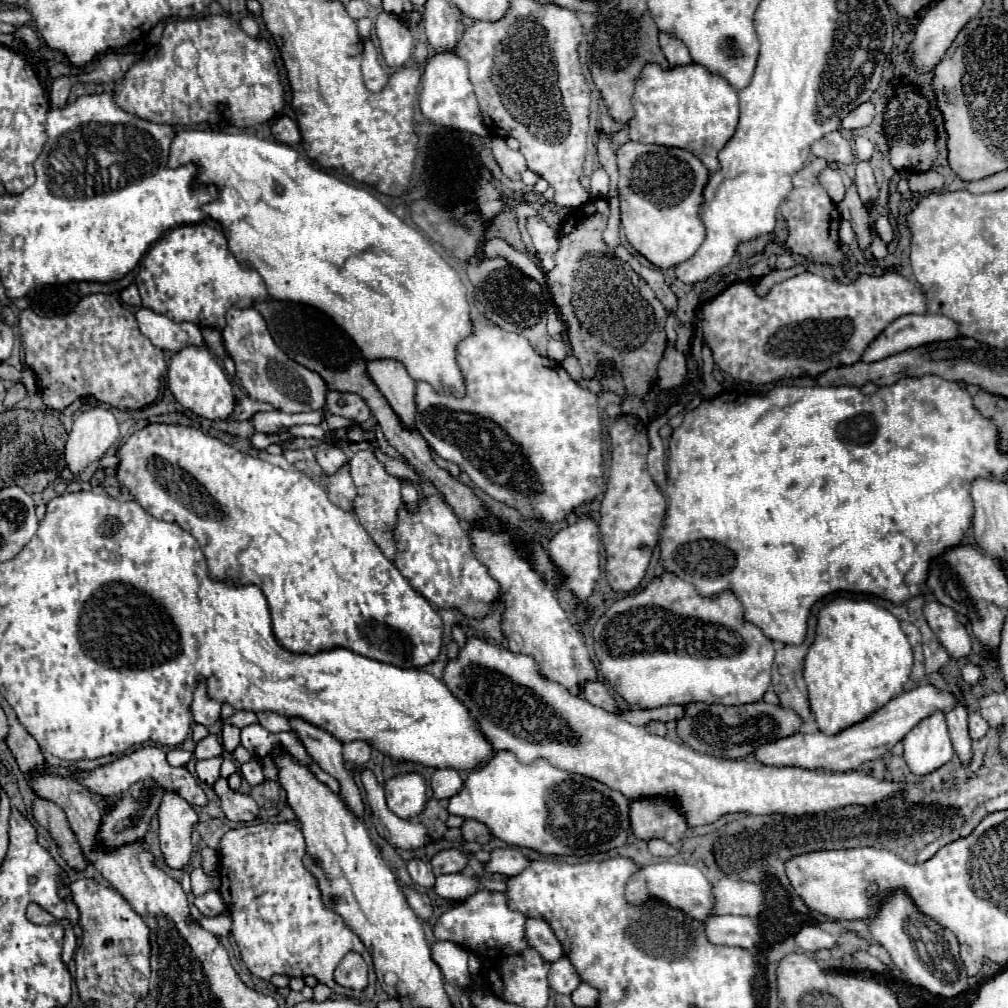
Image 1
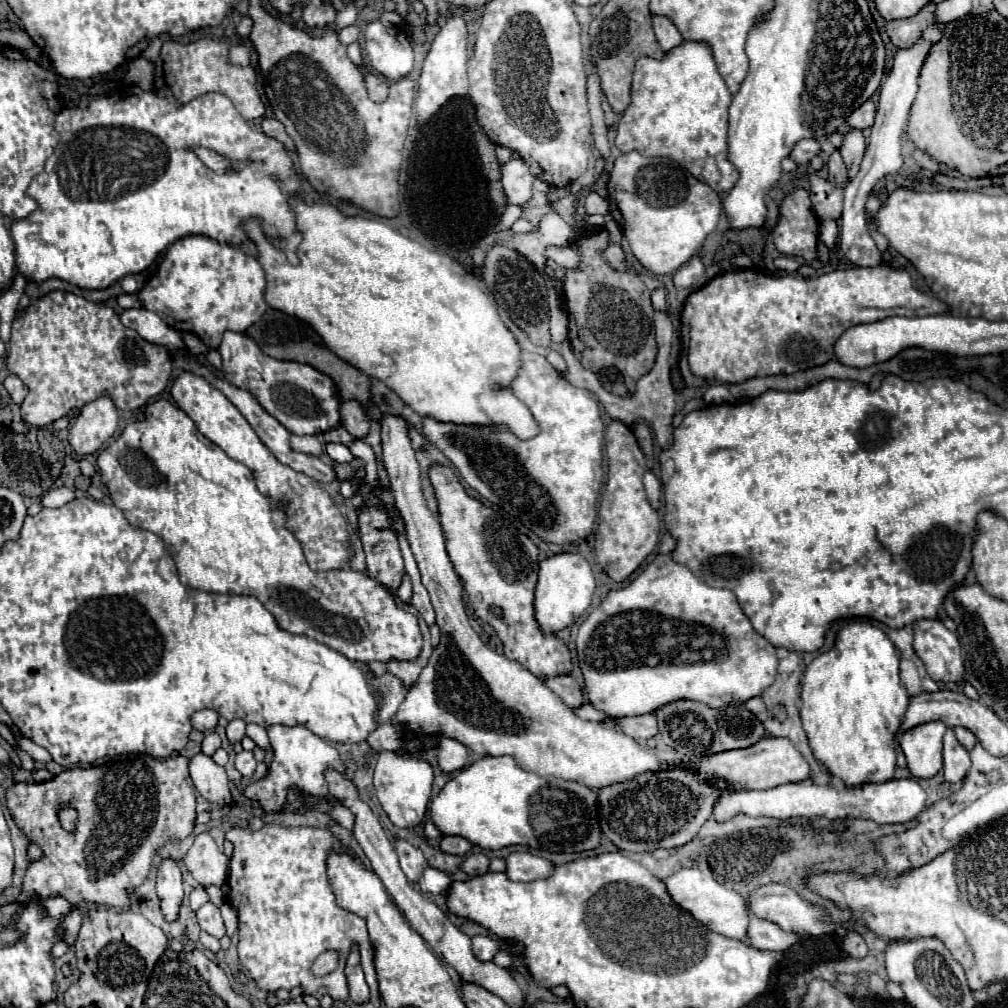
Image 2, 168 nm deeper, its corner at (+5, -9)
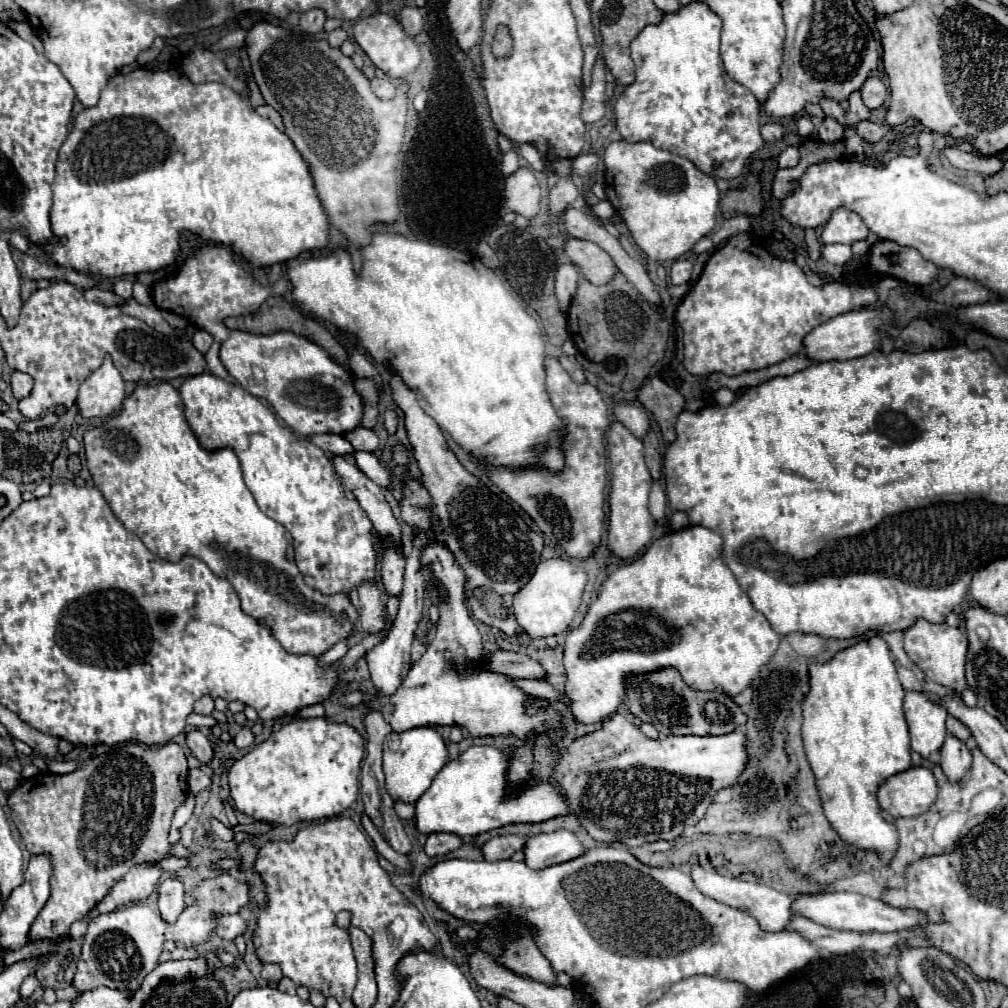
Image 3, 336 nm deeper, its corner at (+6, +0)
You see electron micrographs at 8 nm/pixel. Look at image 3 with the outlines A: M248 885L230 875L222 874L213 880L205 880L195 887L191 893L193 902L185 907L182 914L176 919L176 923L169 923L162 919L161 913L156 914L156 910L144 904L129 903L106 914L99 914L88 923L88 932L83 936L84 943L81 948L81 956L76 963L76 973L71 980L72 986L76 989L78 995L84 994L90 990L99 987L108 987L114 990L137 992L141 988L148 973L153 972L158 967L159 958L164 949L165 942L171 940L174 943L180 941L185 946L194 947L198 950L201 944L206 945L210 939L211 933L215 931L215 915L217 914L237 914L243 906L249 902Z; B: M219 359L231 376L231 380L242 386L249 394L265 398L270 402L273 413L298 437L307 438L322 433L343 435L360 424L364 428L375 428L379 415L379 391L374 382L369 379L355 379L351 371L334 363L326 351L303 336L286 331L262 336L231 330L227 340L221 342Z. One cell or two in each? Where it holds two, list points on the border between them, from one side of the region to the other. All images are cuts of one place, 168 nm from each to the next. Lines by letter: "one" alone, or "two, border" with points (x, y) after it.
A: one
B: two, border (354, 378), (353, 388), (362, 403), (360, 423)

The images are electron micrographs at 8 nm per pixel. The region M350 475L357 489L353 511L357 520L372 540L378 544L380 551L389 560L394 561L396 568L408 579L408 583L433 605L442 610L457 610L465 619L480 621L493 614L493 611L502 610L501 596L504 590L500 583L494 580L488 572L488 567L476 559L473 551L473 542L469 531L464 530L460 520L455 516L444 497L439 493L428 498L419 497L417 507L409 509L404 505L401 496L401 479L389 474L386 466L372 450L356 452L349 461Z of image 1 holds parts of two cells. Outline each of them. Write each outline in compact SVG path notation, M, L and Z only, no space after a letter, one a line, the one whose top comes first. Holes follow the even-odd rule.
M361 450L356 452L349 461L350 475L357 489L355 506L353 511L357 520L372 540L378 544L380 551L385 554L389 560L395 560L396 548L392 539L391 530L397 525L398 509L404 505L401 496L401 479L389 474L386 466L380 462L379 457L372 450Z
M440 493L428 498L420 496L415 509L401 506L397 513L397 525L391 534L396 548L396 568L433 607L457 610L465 619L475 621L485 619L493 611L502 610L504 590L490 576L488 567L476 559L469 531L464 530Z

